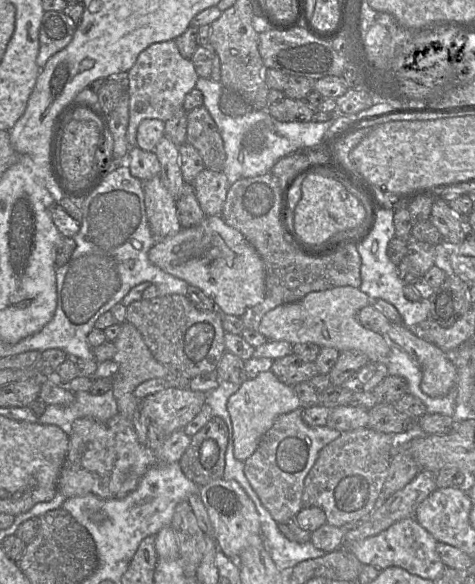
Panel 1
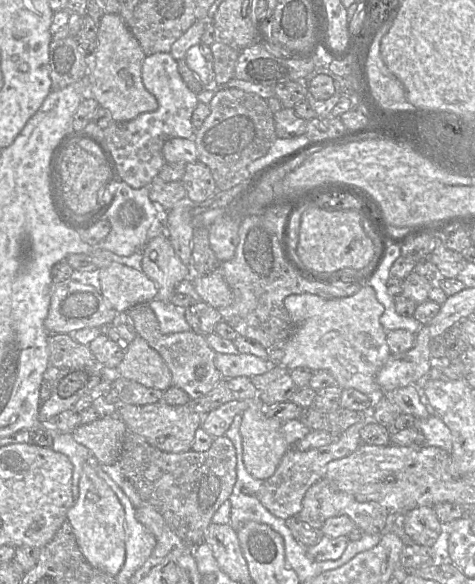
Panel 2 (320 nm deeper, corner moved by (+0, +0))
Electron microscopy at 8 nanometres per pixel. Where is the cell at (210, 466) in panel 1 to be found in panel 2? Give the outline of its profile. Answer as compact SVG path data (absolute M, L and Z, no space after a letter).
M127 431L117 465L141 500L151 504L169 528L191 549L204 543L213 515L229 500L237 478L235 448L225 435L214 438L205 452L168 453Z

